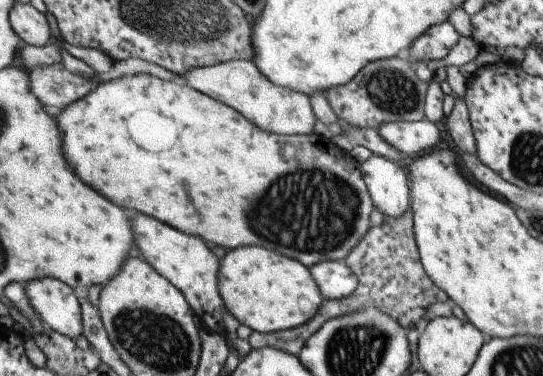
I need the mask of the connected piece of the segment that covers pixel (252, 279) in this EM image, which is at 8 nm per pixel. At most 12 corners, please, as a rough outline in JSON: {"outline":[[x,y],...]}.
{"outline":[[262,247],[218,263],[252,332],[300,327],[324,301],[302,263]]}

